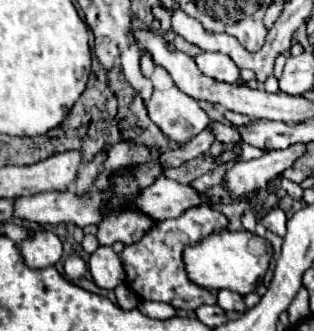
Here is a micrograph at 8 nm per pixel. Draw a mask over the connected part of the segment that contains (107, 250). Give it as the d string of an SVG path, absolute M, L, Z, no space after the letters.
M98 247L98 251L90 255L88 267L94 283L102 289L116 289L126 283L122 259L112 251L112 247Z

